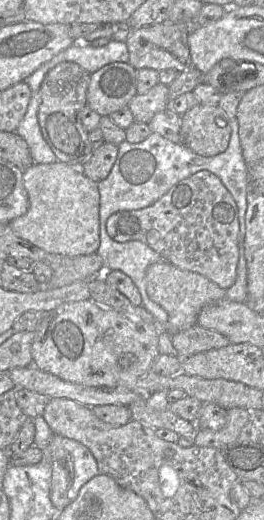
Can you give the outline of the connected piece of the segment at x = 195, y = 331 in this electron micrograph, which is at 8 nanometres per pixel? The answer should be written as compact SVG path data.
M198 324L187 330L171 334L170 338L178 357L189 357L231 344L222 334Z

